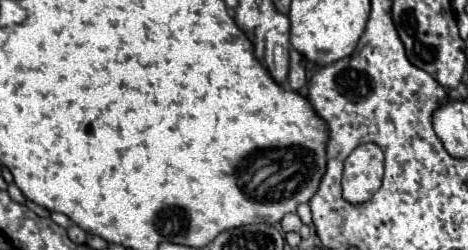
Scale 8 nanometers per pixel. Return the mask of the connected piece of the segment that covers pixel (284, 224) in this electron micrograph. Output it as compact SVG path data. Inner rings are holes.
M287 214L283 220L281 220L281 228L283 232L299 232L301 228L301 220L297 214Z

